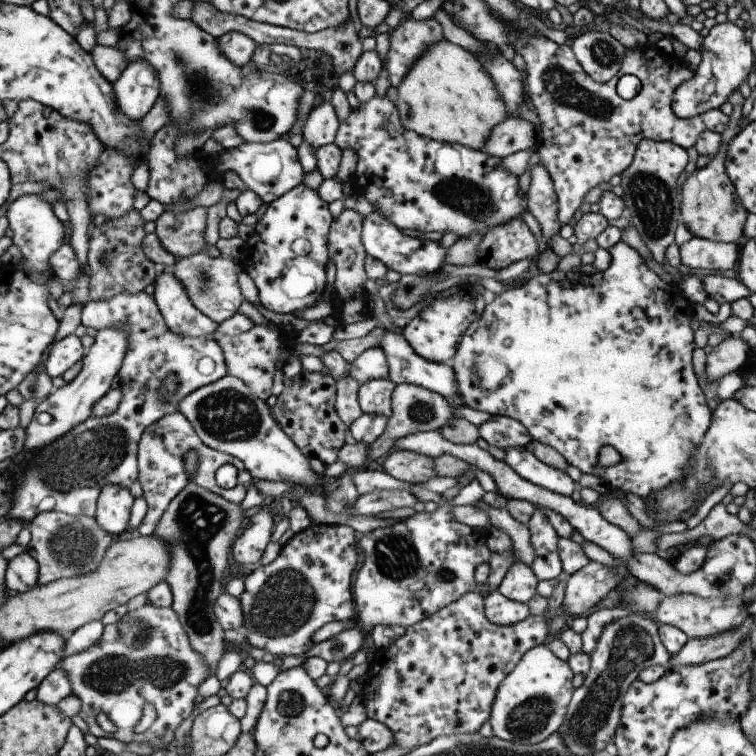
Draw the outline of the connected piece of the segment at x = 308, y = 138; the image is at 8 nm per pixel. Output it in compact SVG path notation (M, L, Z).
M324 101L312 107L302 127L302 138L314 150L334 143L339 120L331 102Z

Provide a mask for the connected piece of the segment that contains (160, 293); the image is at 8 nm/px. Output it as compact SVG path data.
M163 273L156 278L153 297L168 330L176 336L208 336L219 326L192 304L182 280L174 274Z

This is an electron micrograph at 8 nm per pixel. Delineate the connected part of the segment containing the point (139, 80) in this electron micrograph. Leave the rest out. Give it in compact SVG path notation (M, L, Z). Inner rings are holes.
M146 60L130 62L118 82L113 84L114 102L130 120L146 116L160 96L158 72Z

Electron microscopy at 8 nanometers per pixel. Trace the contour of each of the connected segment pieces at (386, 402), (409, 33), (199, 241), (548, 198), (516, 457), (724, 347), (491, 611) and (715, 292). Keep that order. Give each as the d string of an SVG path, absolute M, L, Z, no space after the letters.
M388 378L368 380L359 386L358 398L364 415L392 416L392 393L396 384Z
M434 17L416 21L403 19L390 33L390 50L384 62L390 84L397 87L402 78L414 68L414 62L426 54L432 44L444 40L442 25Z
M197 206L181 212L164 211L156 220L156 236L176 258L192 256L200 250L206 250L212 256L220 256L217 246L206 244L205 226L208 208Z
M538 161L534 162L534 168L530 170L531 182L527 191L528 209L540 226L542 240L547 243L552 236L560 234L563 225L558 220L558 198L552 179Z
M506 448L505 452L504 461L522 478L561 495L570 497L574 492L575 482L566 471L542 463L525 448Z
M740 333L738 336L730 334L707 353L706 370L704 370L706 380L713 385L718 378L722 378L725 374L738 372L746 365L751 353L750 346L741 338Z
M499 590L488 593L483 598L486 618L500 626L512 626L530 616L527 604L514 602L502 596Z
M704 275L701 283L708 299L716 300L719 304L729 304L747 296L745 285L738 278L730 278L725 275Z

